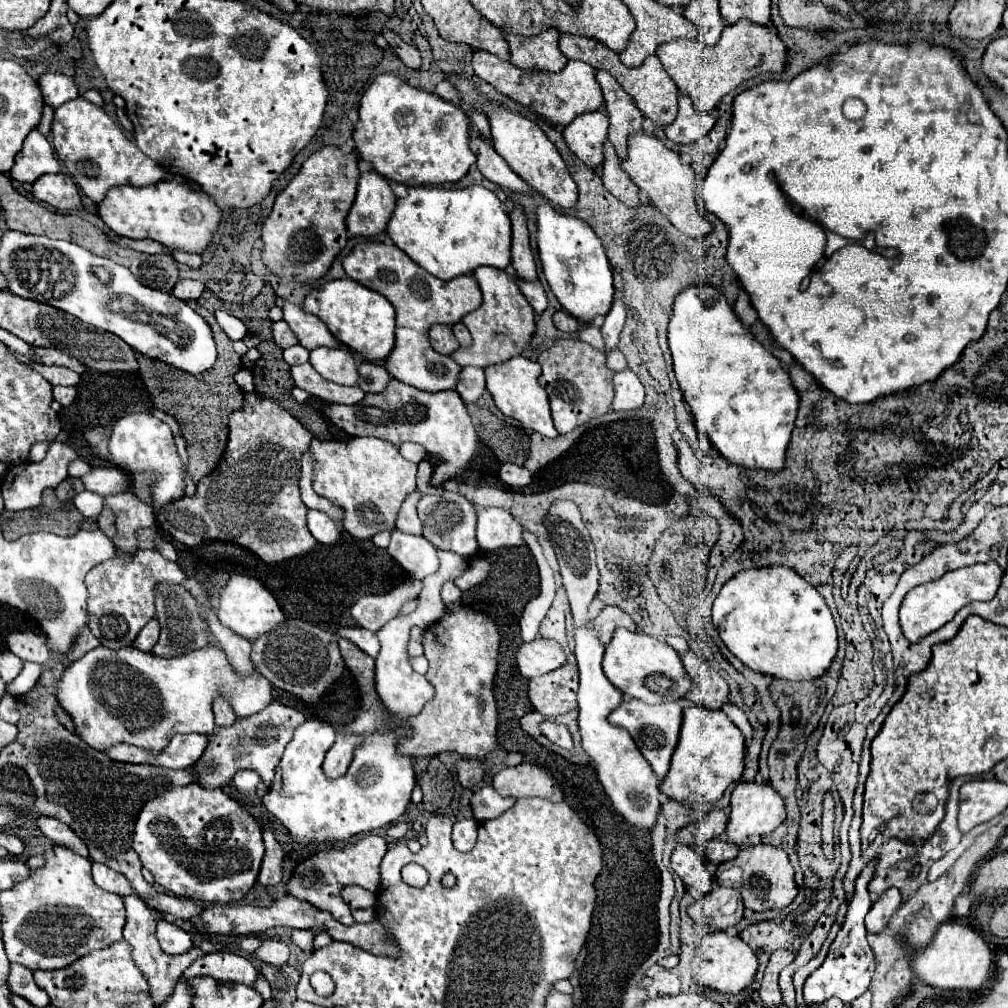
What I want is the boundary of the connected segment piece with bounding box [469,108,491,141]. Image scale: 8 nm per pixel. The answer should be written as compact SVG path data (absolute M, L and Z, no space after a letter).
M470 108L469 116L473 125L478 129L480 135L488 141L491 141L491 131L488 120L484 114L478 110Z

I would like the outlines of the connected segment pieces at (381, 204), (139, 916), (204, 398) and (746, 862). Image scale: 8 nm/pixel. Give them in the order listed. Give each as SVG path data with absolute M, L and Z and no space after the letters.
M375 170L363 172L347 216L347 230L355 236L375 236L383 232L395 210L395 200L385 176Z
M129 894L129 896L123 896L123 904L125 904L125 912L127 912L127 922L125 922L125 928L123 928L123 938L133 946L133 960L139 966L139 970L143 972L143 976L149 980L153 1000L159 1006L173 992L179 976L191 966L191 962L195 962L201 956L205 956L205 952L201 952L201 948L193 948L187 954L179 954L179 956L165 954L159 948L157 938L155 938L155 924L157 924L157 920L153 918L153 912L145 906L145 902L139 896Z
M187 302L197 314L203 316L203 320L213 328L213 338L217 344L217 364L211 368L211 372L201 372L197 376L189 376L187 372L181 372L179 368L169 368L169 364L161 364L161 360L153 360L147 356L141 356L139 352L137 362L139 362L139 376L143 384L147 386L147 392L151 396L153 408L161 410L165 414L171 414L175 420L181 422L181 432L187 442L187 472L193 478L195 484L201 482L201 478L209 476L219 460L221 454L227 448L227 418L243 406L243 390L235 382L235 374L241 370L239 366L239 354L233 350L231 340L225 336L221 326L215 322L215 316L201 308L197 302Z
M757 844L757 846L747 846L739 852L735 860L727 860L725 864L719 864L717 868L717 880L719 876L729 870L729 868L741 868L741 882L735 882L735 888L739 888L741 898L745 908L755 910L755 912L765 912L771 908L785 908L793 902L797 896L797 886L793 880L793 868L789 864L787 852L781 848L773 848L769 844Z

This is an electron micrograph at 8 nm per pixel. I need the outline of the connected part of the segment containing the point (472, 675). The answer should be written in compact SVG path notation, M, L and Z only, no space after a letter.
M455 604L445 610L445 616L427 628L425 632L425 658L429 660L427 680L435 686L435 698L429 700L423 710L409 718L411 736L397 736L397 754L409 756L411 760L437 756L441 752L457 752L461 756L485 758L497 746L497 706L493 698L493 678L497 672L497 648L499 648L499 632L491 618L481 612L473 612L467 606Z

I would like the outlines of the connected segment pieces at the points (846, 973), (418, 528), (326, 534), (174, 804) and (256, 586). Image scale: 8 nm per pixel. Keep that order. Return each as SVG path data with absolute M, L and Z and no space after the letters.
M869 862L861 876L857 878L857 884L855 884L855 894L853 898L849 900L849 910L847 910L847 916L845 916L845 922L841 924L841 930L835 938L835 942L831 944L829 948L829 954L825 958L825 962L807 978L805 982L805 1002L807 1006L817 1006L833 996L837 996L839 1000L843 1000L845 1004L851 1004L855 998L859 998L863 992L867 992L869 988L869 982L871 982L871 976L873 976L873 968L875 968L875 958L873 958L873 952L867 944L867 932L865 932L865 916L871 908L871 898L869 898L869 892L867 892L867 884L873 876L873 870L875 870L875 862Z
M415 490L413 494L409 494L409 498L403 502L399 518L397 518L397 528L401 528L401 532L411 532L414 535L422 534L422 523L419 520L418 513L415 512L417 500L421 498L421 494Z
M317 510L307 512L307 526L309 526L311 534L315 536L315 540L321 544L335 544L341 536L337 524L333 524L333 520L329 520L329 516L325 516L323 512L317 512Z
M187 784L173 788L163 796L149 800L135 824L133 850L139 854L143 866L153 874L155 882L167 892L179 898L191 898L201 902L235 902L241 900L255 884L261 858L263 858L263 838L257 820L223 790L205 790L199 784Z
M235 576L227 582L227 586L223 588L223 594L219 596L219 604L215 612L219 616L219 622L225 628L231 628L237 636L245 640L257 640L261 634L267 634L269 630L273 630L277 624L285 620L273 594L261 582L249 576Z

